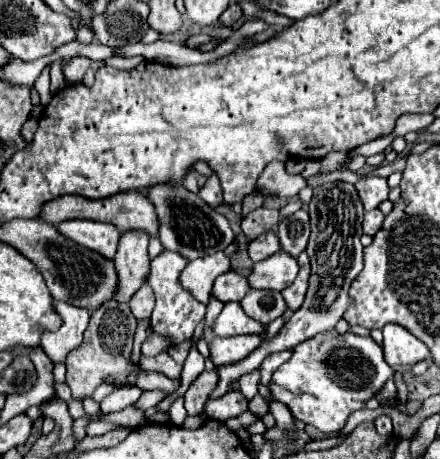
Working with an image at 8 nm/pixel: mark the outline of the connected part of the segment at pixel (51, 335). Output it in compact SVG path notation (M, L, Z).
M54 302L54 308L62 318L62 326L56 332L44 332L40 346L50 356L50 360L66 360L68 352L72 352L72 348L78 348L78 344L82 342L90 312L66 302Z

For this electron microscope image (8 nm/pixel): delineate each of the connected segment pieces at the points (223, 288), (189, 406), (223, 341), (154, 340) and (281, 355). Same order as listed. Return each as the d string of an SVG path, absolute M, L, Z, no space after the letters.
M224 272L220 274L214 284L212 284L212 290L210 290L210 296L220 300L222 304L226 302L238 302L244 298L244 294L250 290L248 286L248 280L236 272Z
M216 368L210 372L202 372L188 388L188 392L184 394L184 404L190 416L198 416L204 410L204 404L210 396L210 392L214 390L218 378L216 378Z
M230 336L230 338L214 338L210 342L210 360L214 366L232 364L238 360L244 360L254 348L258 348L262 342L260 336Z
M150 332L150 336L142 344L142 354L156 356L160 352L166 352L168 348L170 348L170 344L168 344L168 340L164 340L164 336L156 336L154 332Z
M284 350L284 352L278 352L278 354L270 354L262 364L260 364L260 384L268 386L272 374L292 356L292 350Z

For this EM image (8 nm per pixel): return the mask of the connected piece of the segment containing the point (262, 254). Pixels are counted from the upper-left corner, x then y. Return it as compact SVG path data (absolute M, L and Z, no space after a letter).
M264 232L264 234L260 234L258 238L254 238L254 240L250 242L248 254L250 254L252 262L260 262L260 260L272 256L272 254L278 252L278 250L280 250L280 240L278 240L278 236L276 236L274 232Z

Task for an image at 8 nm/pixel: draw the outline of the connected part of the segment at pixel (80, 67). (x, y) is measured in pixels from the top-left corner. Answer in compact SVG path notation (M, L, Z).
M70 58L70 62L66 62L66 64L62 66L66 84L82 82L82 76L84 76L84 72L88 70L88 64L90 64L88 58Z

